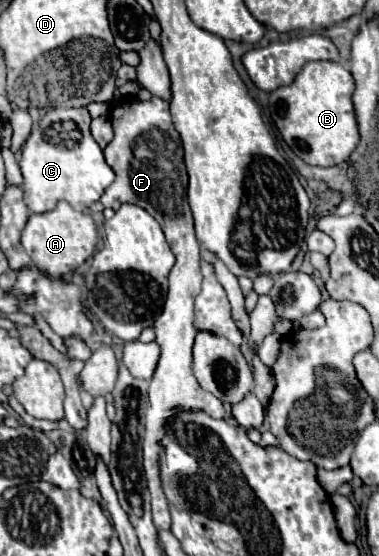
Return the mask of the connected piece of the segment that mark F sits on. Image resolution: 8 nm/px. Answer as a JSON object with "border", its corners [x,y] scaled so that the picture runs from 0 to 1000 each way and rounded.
{"border":[[[422,174],[391,182],[343,182],[290,192],[285,207],[301,250],[280,261],[274,282],[280,293],[301,304],[306,322],[274,344],[274,372],[311,376],[322,365],[354,365],[380,372],[427,408],[438,433],[464,459],[464,473],[443,496],[443,534],[433,559],[406,581],[412,617],[427,628],[412,671],[396,685],[396,736],[385,743],[385,786],[380,786],[380,851],[391,865],[391,883],[401,890],[401,930],[412,951],[449,951],[449,919],[443,901],[427,887],[422,851],[417,851],[417,793],[438,772],[438,757],[480,736],[533,736],[570,754],[591,750],[586,725],[559,707],[538,703],[507,667],[507,621],[522,592],[512,588],[512,538],[528,527],[533,491],[528,491],[528,441],[512,423],[512,397],[491,362],[496,315],[485,300],[480,254],[470,236],[454,225],[449,192]]]}

